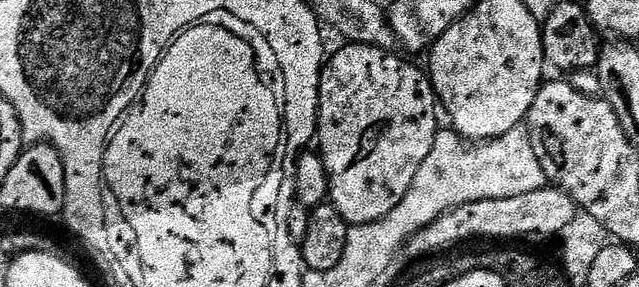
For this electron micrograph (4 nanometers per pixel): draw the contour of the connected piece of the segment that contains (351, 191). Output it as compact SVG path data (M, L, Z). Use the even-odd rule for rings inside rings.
M367 44L342 46L334 55L332 52L328 56L321 68L315 143L321 146L319 154L329 178L328 202L351 225L374 223L387 217L387 213L403 201L407 189L411 189L411 181L415 181L415 173L419 173L419 165L427 153L431 153L431 145L435 145L439 130L439 100L428 74L415 64L400 59L397 53Z

